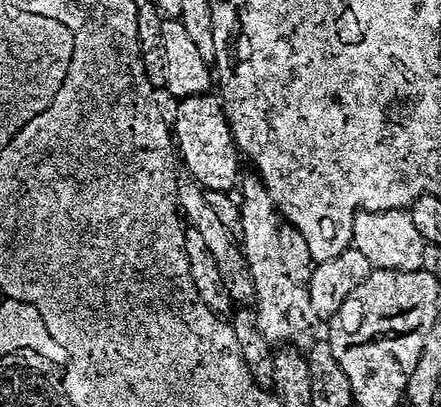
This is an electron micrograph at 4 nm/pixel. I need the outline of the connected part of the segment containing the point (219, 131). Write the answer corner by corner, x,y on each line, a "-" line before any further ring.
209,92
181,98
175,103
174,139
182,166
205,190
231,191
241,177
242,155
232,135
224,100
219,93

